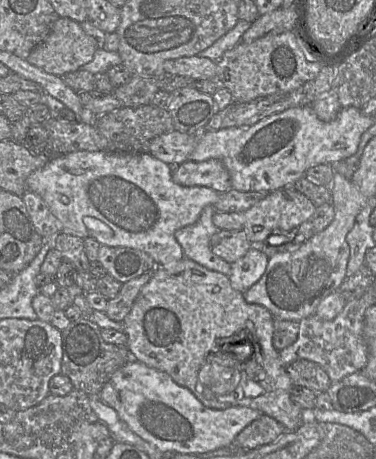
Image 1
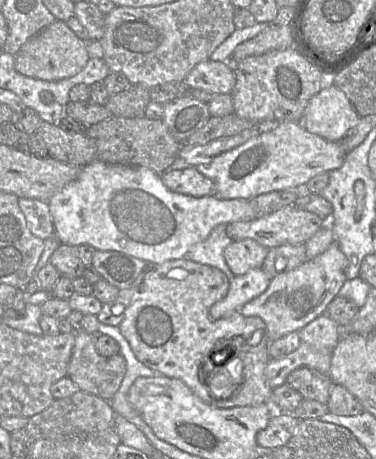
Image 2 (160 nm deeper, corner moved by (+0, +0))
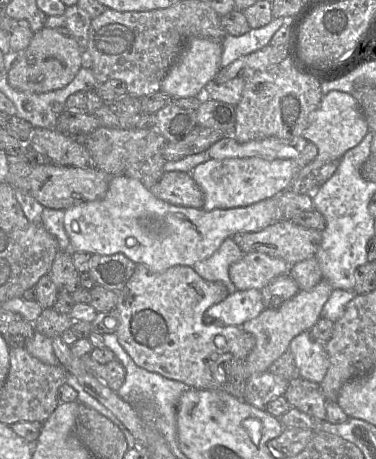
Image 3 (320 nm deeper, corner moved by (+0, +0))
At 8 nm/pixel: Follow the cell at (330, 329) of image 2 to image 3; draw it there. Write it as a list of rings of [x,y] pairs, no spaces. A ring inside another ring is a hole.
[[[303,332],[292,339],[289,351],[299,377],[320,384],[329,367],[325,344],[313,340],[309,332]]]

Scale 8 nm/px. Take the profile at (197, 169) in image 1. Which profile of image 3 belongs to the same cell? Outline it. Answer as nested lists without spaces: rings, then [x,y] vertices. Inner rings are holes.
[[[164,172],[149,190],[158,199],[172,205],[196,209],[203,208],[204,205],[204,194],[191,173]]]

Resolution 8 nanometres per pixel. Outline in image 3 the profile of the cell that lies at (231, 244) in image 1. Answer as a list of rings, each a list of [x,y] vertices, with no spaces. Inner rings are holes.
[[[260,252],[245,253],[229,267],[229,276],[237,290],[262,290],[273,279],[290,273],[286,261]]]

